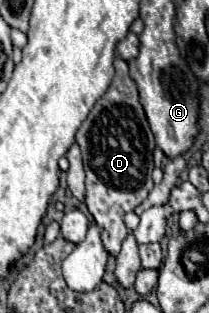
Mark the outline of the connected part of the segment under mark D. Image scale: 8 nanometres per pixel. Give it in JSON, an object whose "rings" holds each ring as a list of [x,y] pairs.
{"rings":[[[117,57],[113,67],[115,77],[107,93],[95,103],[89,117],[81,123],[77,131],[77,143],[81,147],[83,165],[87,173],[85,205],[101,229],[101,241],[105,251],[115,257],[121,249],[125,235],[129,233],[129,229],[123,223],[123,215],[141,205],[153,189],[151,171],[155,139],[149,129],[145,111],[139,103],[137,85],[129,77],[127,63],[121,57]]]}

